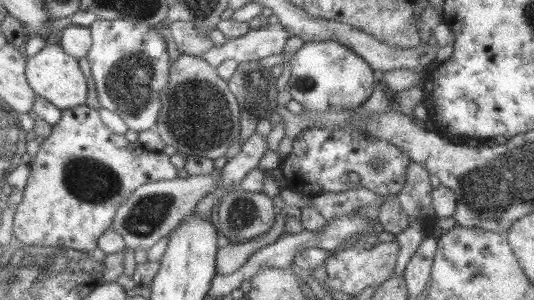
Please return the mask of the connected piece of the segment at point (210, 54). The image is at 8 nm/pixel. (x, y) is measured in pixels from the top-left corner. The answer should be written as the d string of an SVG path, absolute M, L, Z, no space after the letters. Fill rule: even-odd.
M276 22L257 30L249 29L237 39L225 40L222 45L213 46L202 55L201 60L211 67L219 65L224 59L234 59L238 63L259 60L279 54L288 38L283 26Z

